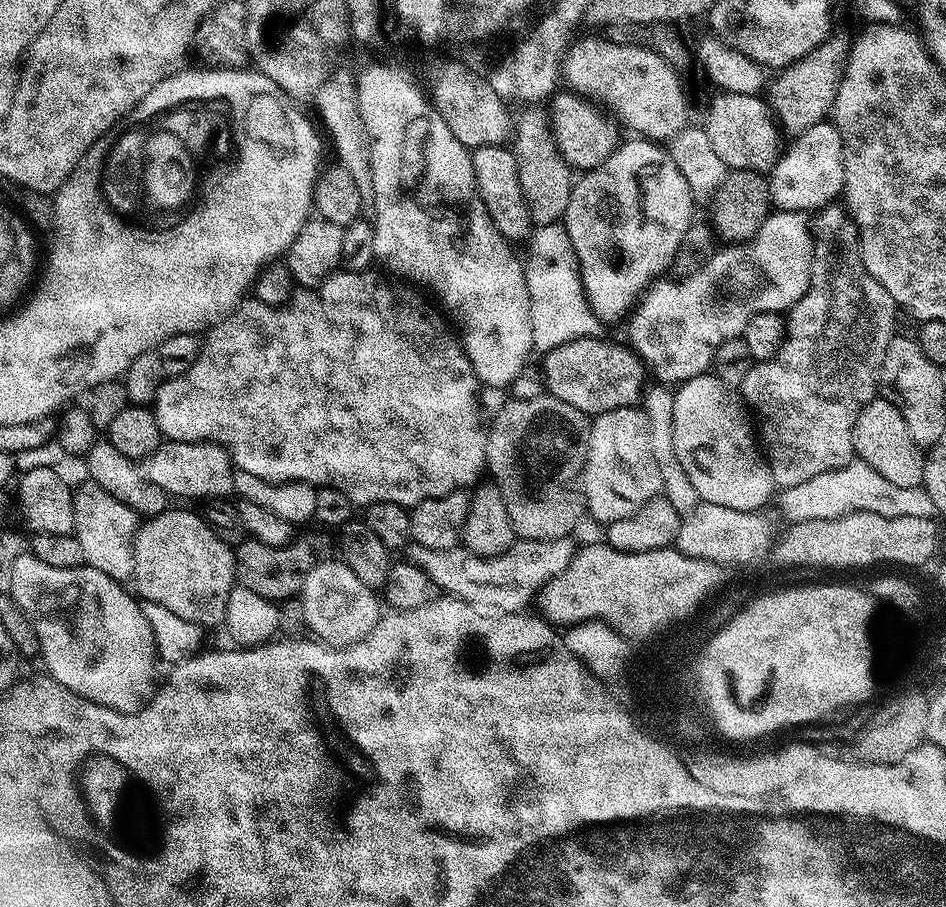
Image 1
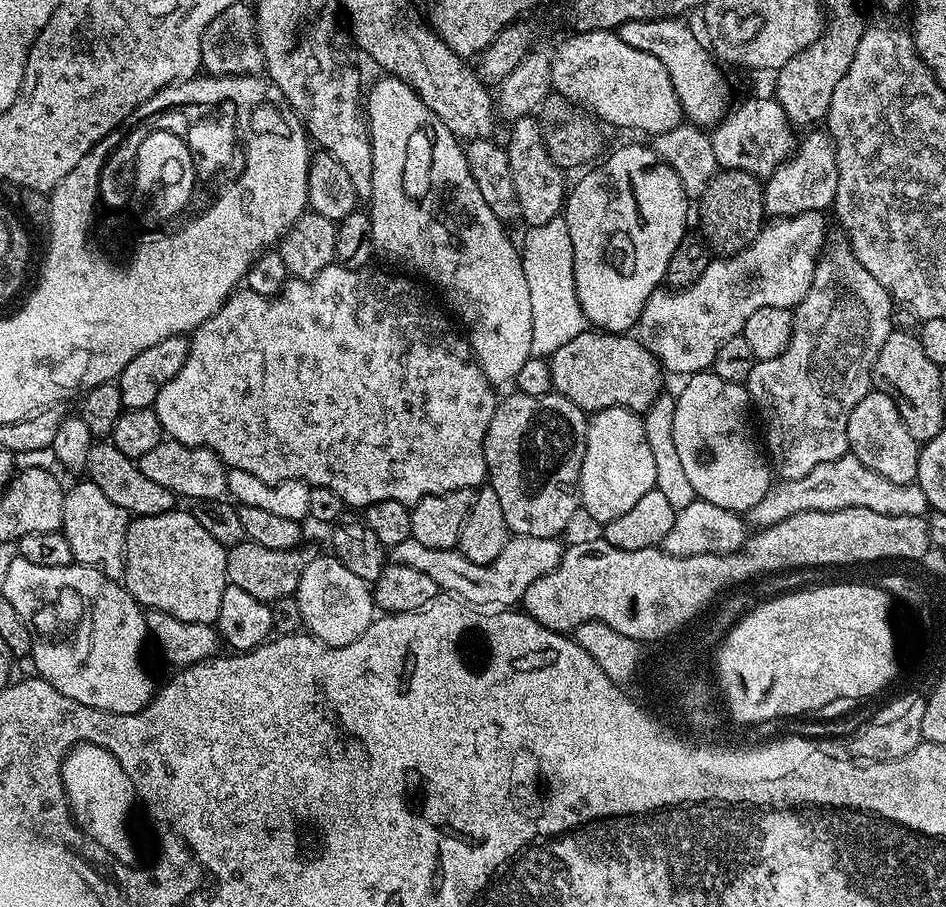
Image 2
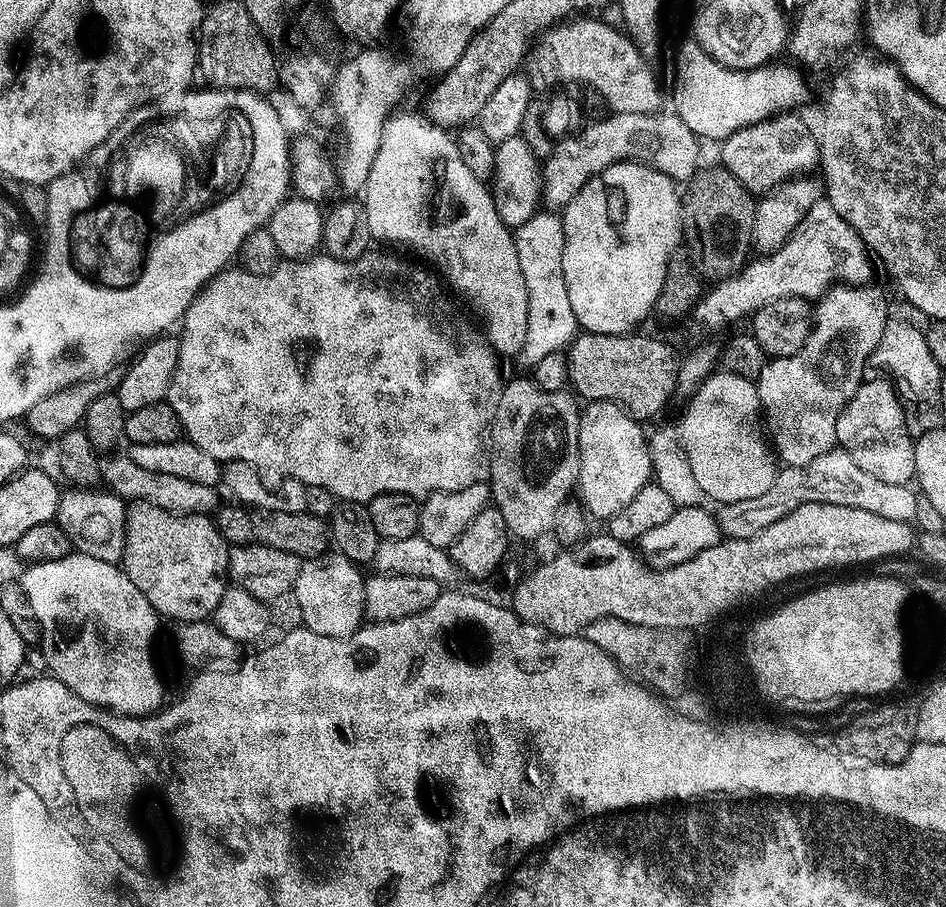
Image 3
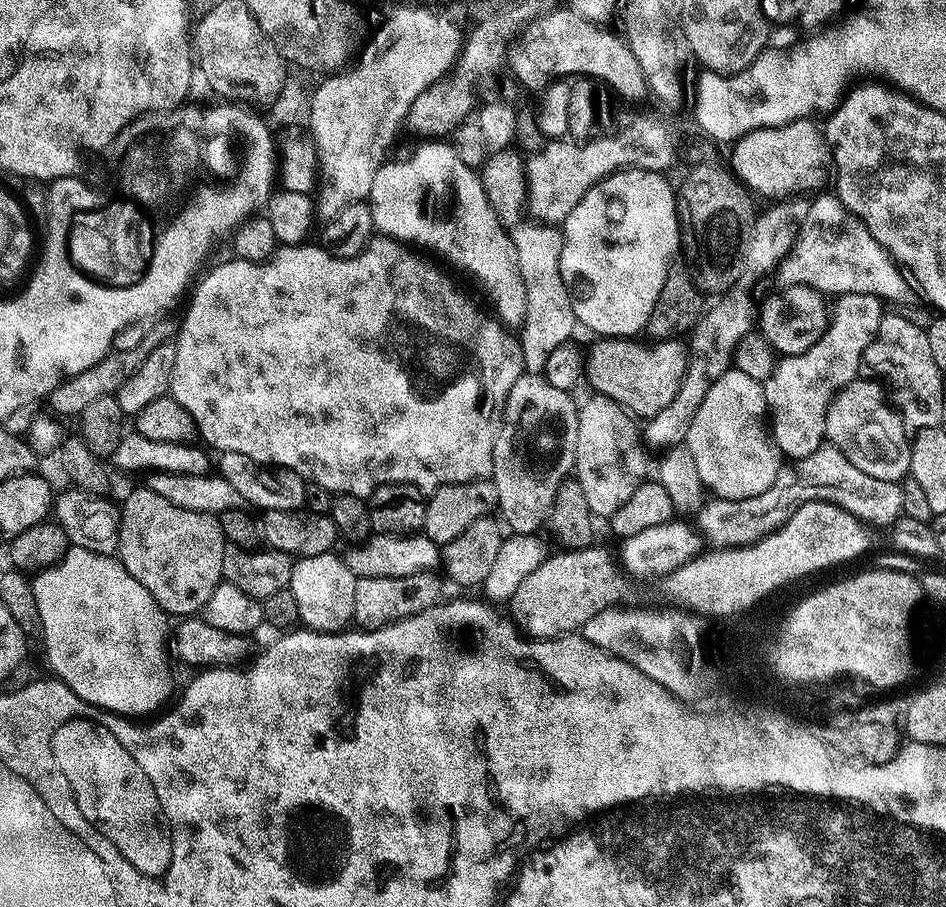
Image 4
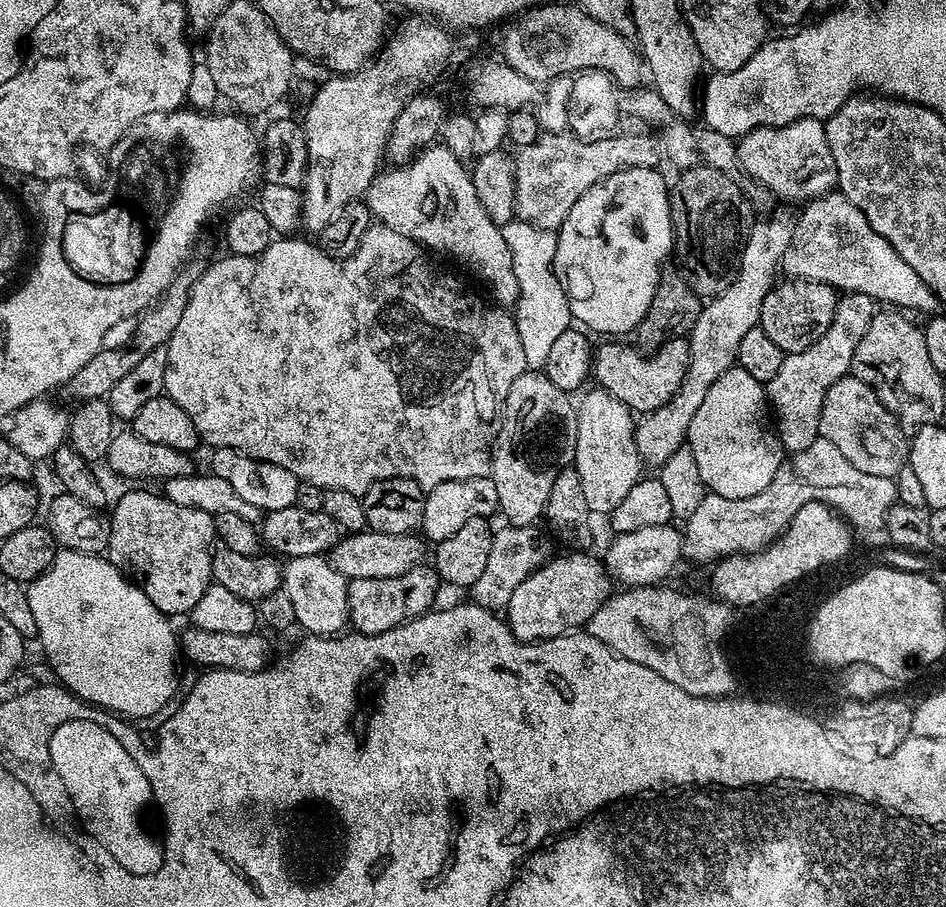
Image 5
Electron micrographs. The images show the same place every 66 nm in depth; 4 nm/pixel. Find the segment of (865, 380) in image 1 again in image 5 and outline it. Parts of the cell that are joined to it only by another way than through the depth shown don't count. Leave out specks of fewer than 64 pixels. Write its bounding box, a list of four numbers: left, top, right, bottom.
[766,293,876,453]

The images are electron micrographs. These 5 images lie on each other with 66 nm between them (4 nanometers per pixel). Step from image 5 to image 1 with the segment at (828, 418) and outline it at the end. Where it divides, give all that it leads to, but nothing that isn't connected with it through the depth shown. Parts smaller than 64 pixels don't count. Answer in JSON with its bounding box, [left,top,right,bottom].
[851,391,921,484]

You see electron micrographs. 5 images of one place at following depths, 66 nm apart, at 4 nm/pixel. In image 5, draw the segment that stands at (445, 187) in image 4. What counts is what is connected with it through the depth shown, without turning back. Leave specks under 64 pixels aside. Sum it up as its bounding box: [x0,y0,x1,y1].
[366,146,518,305]

